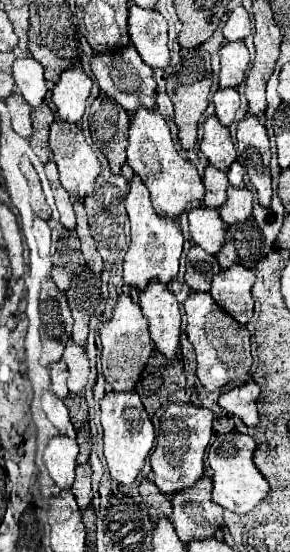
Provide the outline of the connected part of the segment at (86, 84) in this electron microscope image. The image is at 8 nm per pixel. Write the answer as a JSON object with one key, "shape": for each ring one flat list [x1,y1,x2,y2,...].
{"shape":[[78,68,66,70,60,82,52,90,52,102,56,104,58,118,62,122,78,124,86,110,86,100,92,90,92,80]]}

